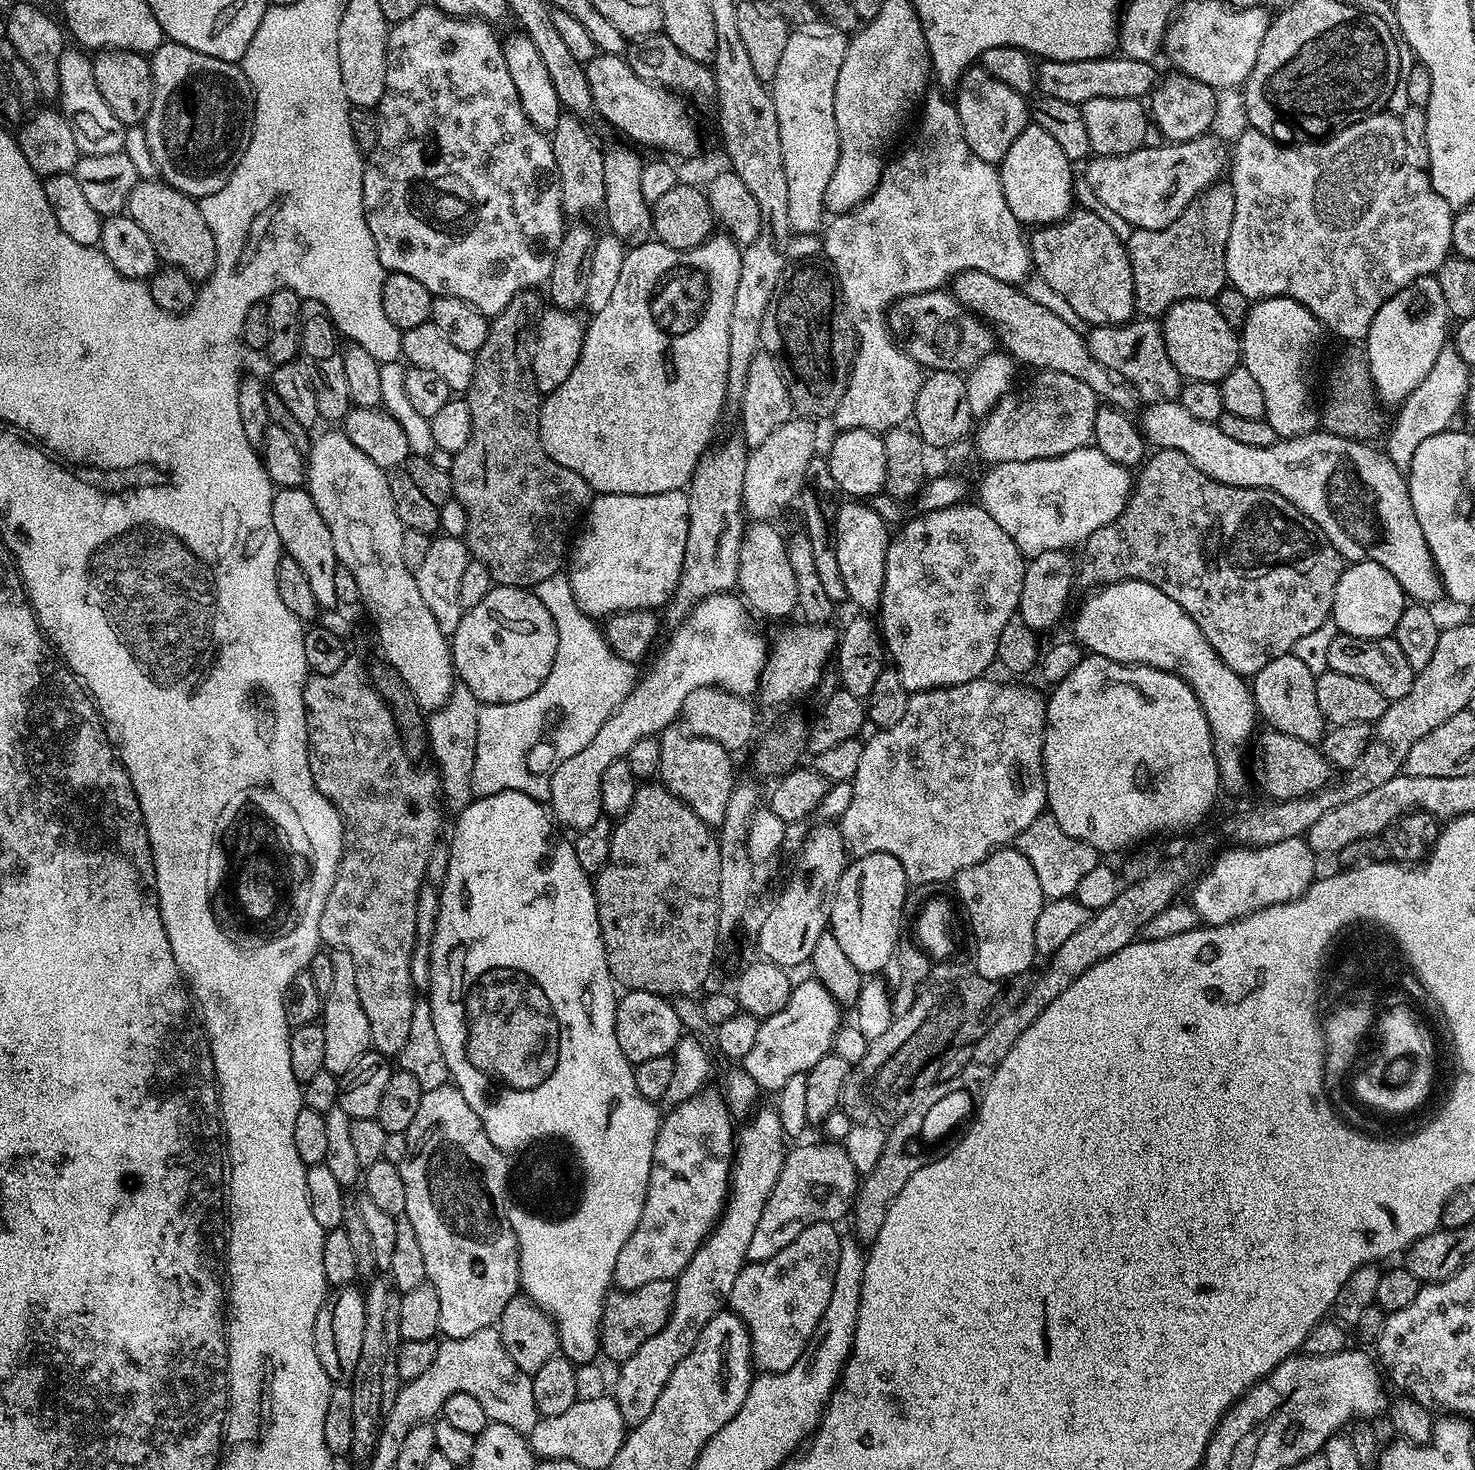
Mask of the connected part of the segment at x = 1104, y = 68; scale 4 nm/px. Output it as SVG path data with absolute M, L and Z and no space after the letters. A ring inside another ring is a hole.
M1089 54L1085 60L1066 62L1041 59L1038 64L1039 91L1050 98L1059 98L1062 102L1078 105L1090 102L1090 98L1140 100L1147 97L1158 84L1153 65L1146 60L1131 60L1129 56L1123 54L1115 55Z

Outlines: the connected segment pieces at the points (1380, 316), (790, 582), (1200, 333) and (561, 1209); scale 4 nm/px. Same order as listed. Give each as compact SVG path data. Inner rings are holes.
M1435 275L1423 276L1398 290L1374 314L1366 337L1366 359L1375 395L1384 403L1403 405L1404 400L1430 373L1450 336L1450 317L1442 286Z
M772 522L749 523L741 542L740 561L738 562L736 583L739 595L753 613L761 612L764 616L788 616L797 611L798 587L795 586L793 567L790 566L790 559L786 554L785 537L782 532L780 536L779 530L775 528L776 526Z
M1183 300L1170 306L1162 317L1166 352L1185 381L1219 382L1241 363L1241 337L1216 306L1210 300Z
M548 1132L544 1136L532 1136L525 1144L516 1144L514 1154L514 1184L520 1187L520 1200L515 1207L524 1216L532 1216L532 1220L540 1220L543 1224L568 1224L568 1220L576 1220L580 1216L580 1208L584 1208L584 1196L588 1196L588 1168L584 1168L584 1156L580 1156L580 1148L568 1140L568 1136L556 1136L556 1132Z

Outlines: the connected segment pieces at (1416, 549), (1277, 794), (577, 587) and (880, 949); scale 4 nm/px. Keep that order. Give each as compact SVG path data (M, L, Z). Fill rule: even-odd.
M1163 400L1157 404L1147 405L1143 410L1145 412L1138 416L1138 423L1140 431L1144 433L1144 439L1149 445L1156 444L1152 446L1155 446L1157 449L1169 448L1170 450L1178 450L1182 454L1186 454L1186 458L1190 458L1190 462L1194 462L1194 466L1198 466L1198 470L1202 474L1206 474L1223 484L1238 486L1239 488L1265 488L1267 492L1277 492L1282 498L1290 501L1303 516L1313 520L1316 527L1335 546L1338 554L1344 557L1345 561L1374 562L1375 564L1381 564L1386 570L1390 570L1390 574L1394 574L1394 578L1398 578L1398 586L1402 586L1405 597L1421 604L1432 606L1435 605L1434 602L1439 596L1443 597L1445 595L1444 586L1440 582L1440 571L1436 569L1436 560L1432 557L1430 546L1426 544L1426 534L1422 534L1422 526L1418 526L1418 518L1414 514L1414 506L1410 502L1405 473L1391 461L1391 458L1388 457L1384 450L1381 450L1379 447L1378 449L1371 448L1373 445L1368 442L1347 440L1323 430L1307 432L1305 436L1295 436L1289 440L1280 438L1277 439L1276 443L1270 446L1262 446L1261 448L1258 446L1246 446L1242 442L1234 442L1234 438L1229 438L1226 434L1222 434L1219 423L1198 422L1198 418L1194 418L1187 410L1182 410L1182 406L1176 400Z
M1275 730L1262 732L1255 737L1254 747L1250 752L1250 772L1255 779L1257 776L1264 783L1265 797L1289 800L1315 794L1319 788L1328 783L1330 765L1317 745L1302 742L1302 738L1290 738L1290 734L1282 734ZM1255 744L1256 749L1254 749Z
M683 491L649 496L601 492L593 495L583 528L584 533L571 545L566 571L584 613L609 618L619 612L660 610L667 605L678 586L686 554L688 497Z
M875 852L865 856L857 856L844 869L838 882L836 892L830 905L830 931L842 946L843 953L854 962L854 966L862 974L880 974L887 964L893 963L896 945L902 937L900 927L904 924L904 912L910 885L906 878L906 870L902 870L902 862L885 852Z

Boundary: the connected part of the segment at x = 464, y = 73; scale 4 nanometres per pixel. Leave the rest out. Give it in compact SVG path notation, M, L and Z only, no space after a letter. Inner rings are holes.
M422 6L418 10L414 10L414 14L410 14L410 18L402 18L402 22L392 24L389 27L388 49L386 50L386 90L382 94L378 105L380 133L378 134L376 149L370 154L370 162L364 165L364 177L362 178L362 202L364 203L366 222L370 226L370 234L374 238L374 246L378 250L378 262L382 262L385 273L410 274L410 278L416 279L417 282L422 282L422 286L426 286L426 290L430 290L433 297L453 296L454 298L462 298L466 302L473 304L481 314L489 318L501 312L510 302L510 298L514 298L514 294L535 289L537 286L540 286L536 284L543 285L547 281L550 270L554 270L558 246L562 242L566 227L566 221L564 221L566 220L566 213L562 202L562 186L559 182L559 171L556 169L551 139L545 133L539 132L526 118L522 102L518 96L518 90L514 88L514 78L510 78L510 70L508 69L510 63L509 57L504 57L504 52L500 49L500 40L496 37L496 32L492 28L495 27L491 23L475 18L447 16L441 8L435 6L429 6L429 8L428 6Z

